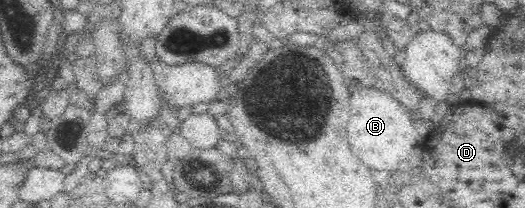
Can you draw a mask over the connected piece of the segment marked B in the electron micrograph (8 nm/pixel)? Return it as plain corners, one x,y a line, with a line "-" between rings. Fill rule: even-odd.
378,86
351,94
351,118
347,124
347,132
353,154
371,170
405,170
417,144
417,132
407,110

